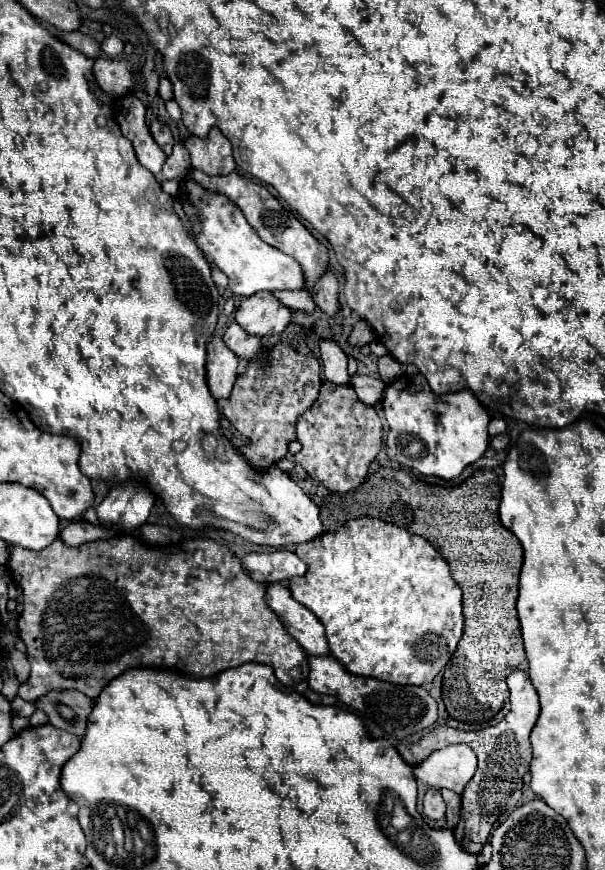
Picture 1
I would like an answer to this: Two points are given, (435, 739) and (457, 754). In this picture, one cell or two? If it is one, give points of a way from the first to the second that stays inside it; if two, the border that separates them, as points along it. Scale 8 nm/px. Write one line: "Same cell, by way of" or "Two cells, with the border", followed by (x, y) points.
Two cells, with the border (421, 763), (431, 753), (443, 747), (448, 747), (452, 744), (465, 744), (471, 747), (478, 757), (478, 767), (473, 777)

